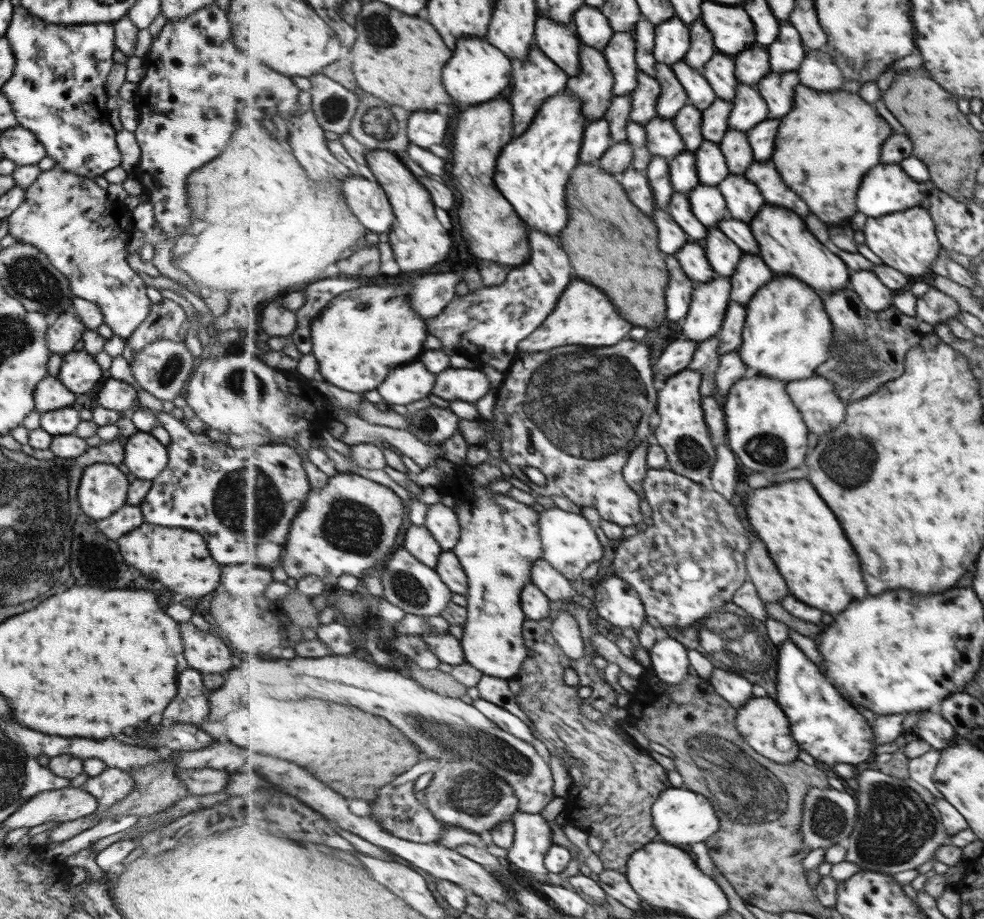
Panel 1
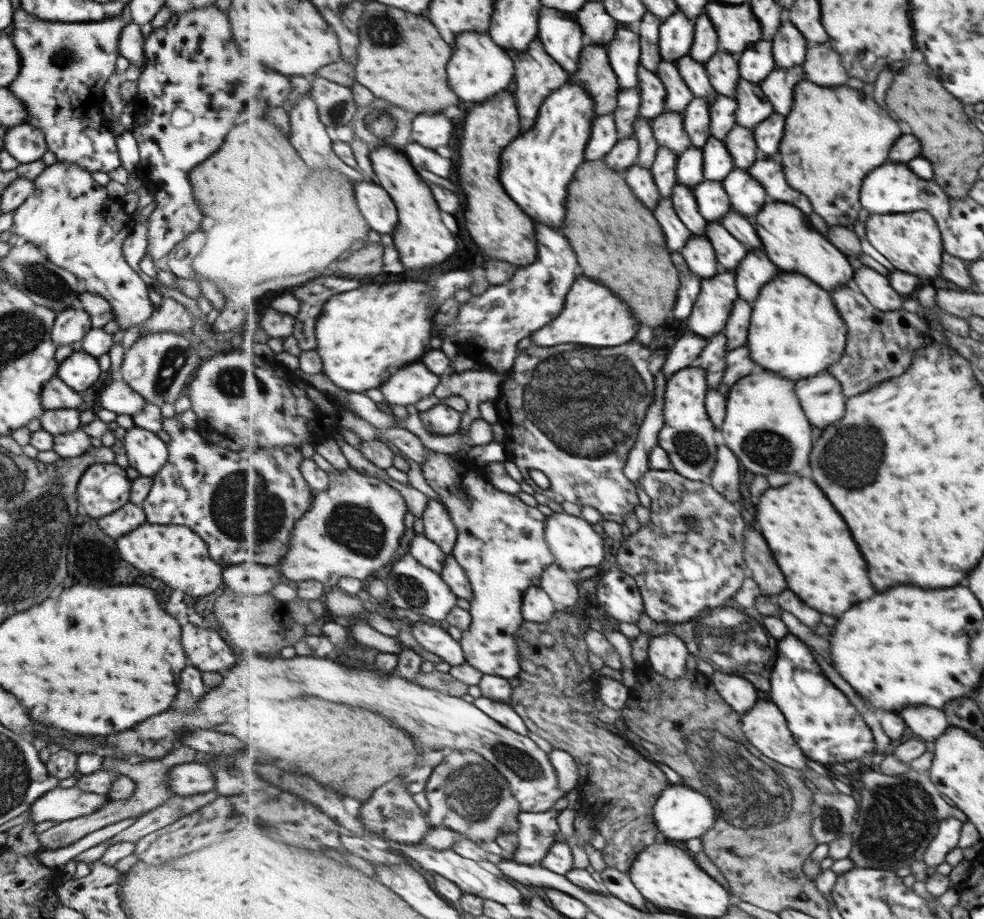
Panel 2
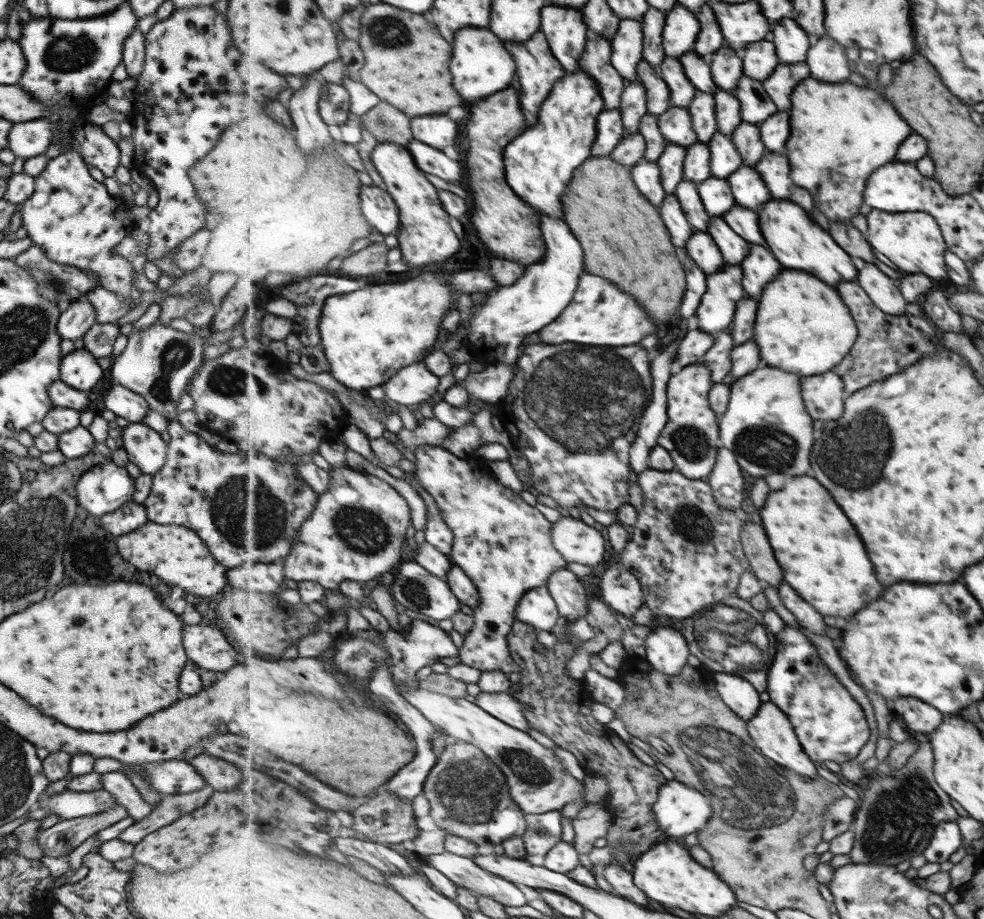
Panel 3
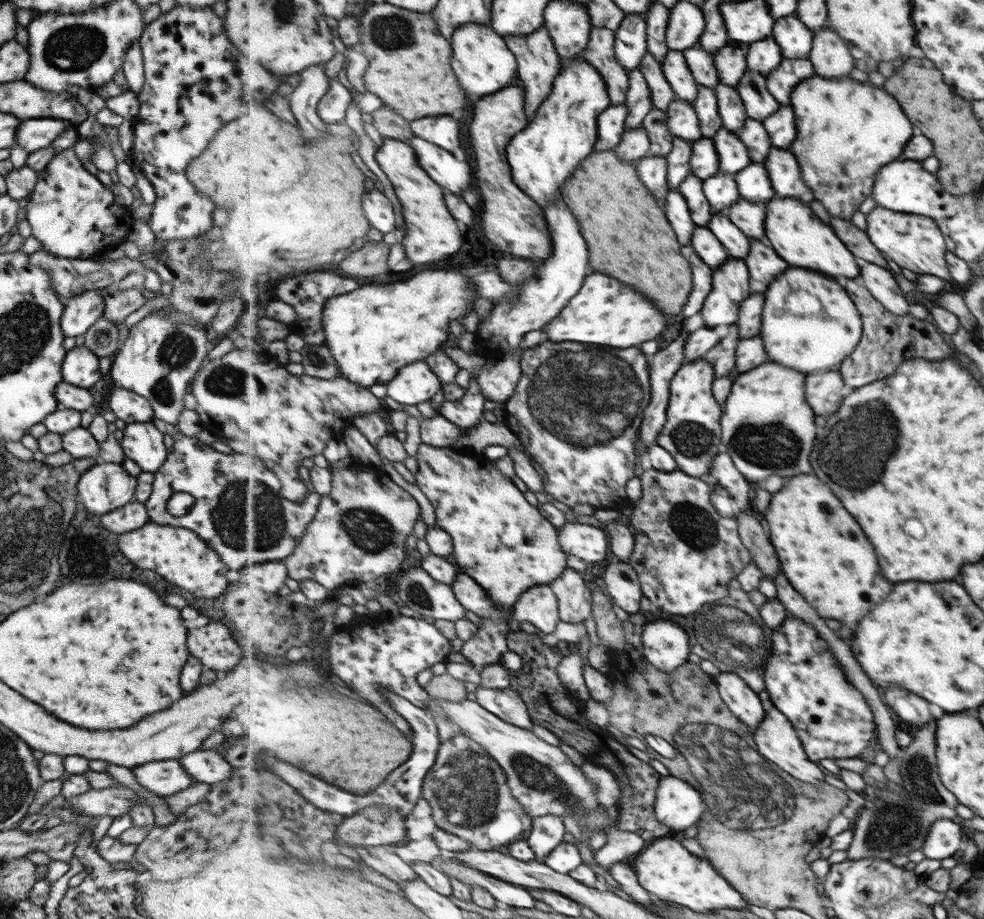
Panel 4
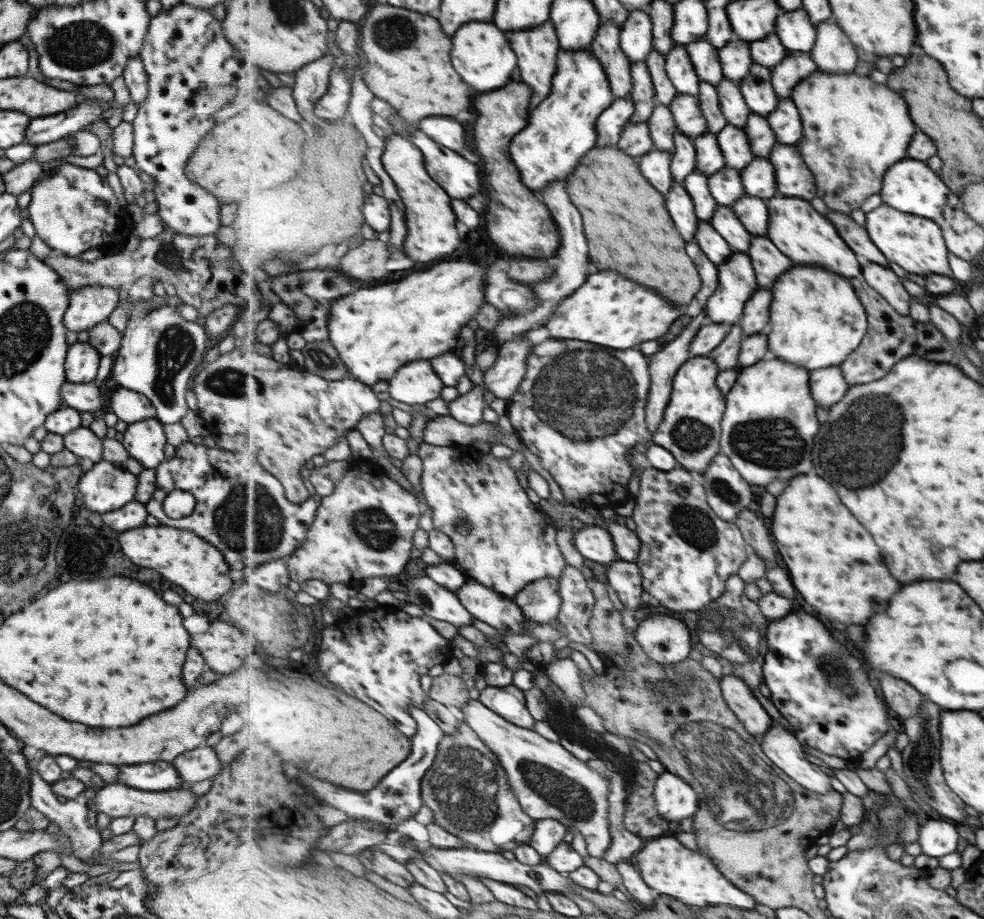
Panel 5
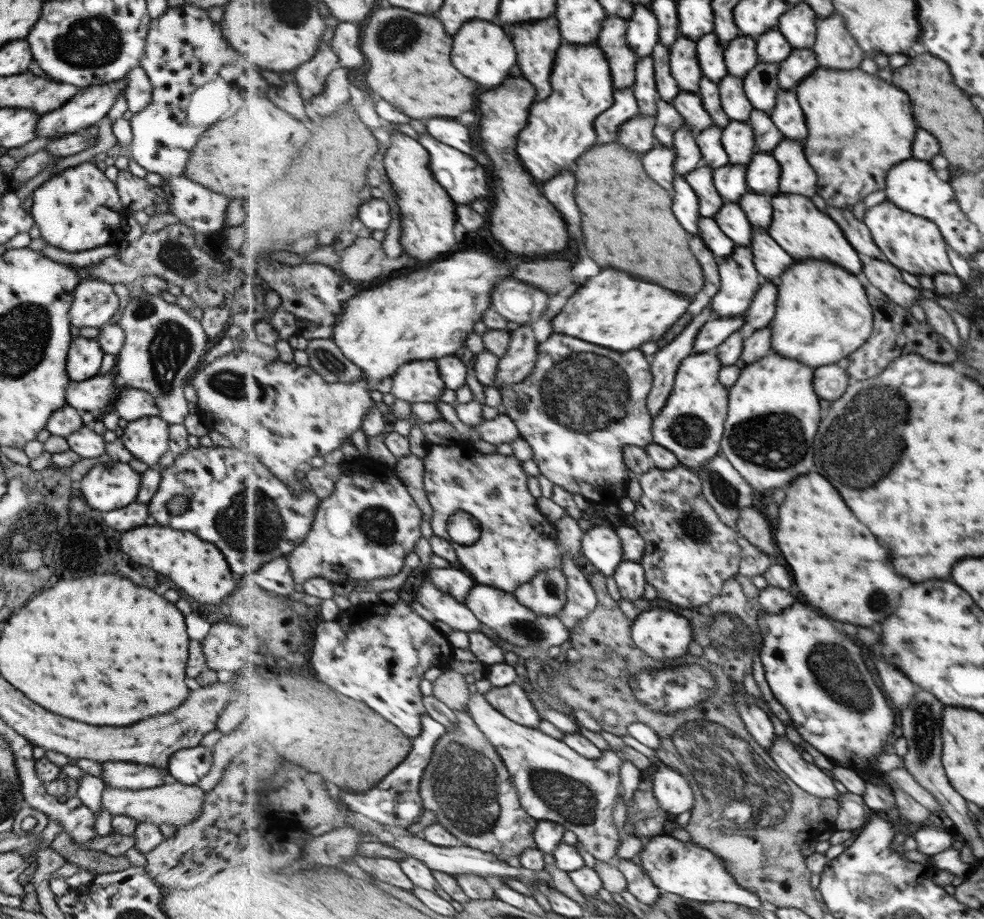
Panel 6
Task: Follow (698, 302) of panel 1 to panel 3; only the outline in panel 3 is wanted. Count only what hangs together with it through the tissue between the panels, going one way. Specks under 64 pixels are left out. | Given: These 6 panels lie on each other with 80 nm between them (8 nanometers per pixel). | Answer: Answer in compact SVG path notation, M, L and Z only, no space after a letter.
M725 264L716 273L708 275L708 289L698 308L698 329L708 333L729 330L738 302L746 296L741 265Z

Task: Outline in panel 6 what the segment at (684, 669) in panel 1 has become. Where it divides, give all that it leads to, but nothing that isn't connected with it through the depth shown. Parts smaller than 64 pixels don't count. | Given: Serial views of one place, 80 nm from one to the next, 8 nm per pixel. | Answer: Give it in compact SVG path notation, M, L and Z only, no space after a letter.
M653 606L632 624L632 637L655 660L677 660L689 654L689 644L693 642L691 623L685 615Z

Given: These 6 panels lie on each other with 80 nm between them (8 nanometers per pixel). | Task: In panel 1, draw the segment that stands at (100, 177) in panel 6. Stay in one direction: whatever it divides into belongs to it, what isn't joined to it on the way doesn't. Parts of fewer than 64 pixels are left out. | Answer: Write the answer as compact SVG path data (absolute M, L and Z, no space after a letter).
M59 167L40 171L37 179L25 190L23 201L7 216L8 234L15 240L34 246L70 282L73 296L96 304L103 323L113 335L126 339L148 316L150 302L145 295L146 286L125 261L129 236L135 229L129 208L117 200L109 200L106 190L101 190L94 180L62 171Z

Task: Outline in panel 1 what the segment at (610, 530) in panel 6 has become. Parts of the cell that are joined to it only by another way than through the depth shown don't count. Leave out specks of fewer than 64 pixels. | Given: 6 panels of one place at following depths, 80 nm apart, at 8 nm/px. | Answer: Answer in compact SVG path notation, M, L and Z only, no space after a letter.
M553 507L540 513L540 533L544 544L544 559L561 571L569 580L580 580L583 572L590 564L609 557L606 548L601 544L595 532L595 524L582 513L571 513Z

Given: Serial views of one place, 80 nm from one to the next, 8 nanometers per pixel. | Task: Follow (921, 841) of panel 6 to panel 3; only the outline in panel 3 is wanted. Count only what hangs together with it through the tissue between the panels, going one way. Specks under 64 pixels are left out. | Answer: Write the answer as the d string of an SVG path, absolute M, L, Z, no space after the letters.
M945 821L937 824L935 832L928 840L927 846L921 855L925 857L926 862L945 862L949 855L953 854L962 844L962 836L955 821Z

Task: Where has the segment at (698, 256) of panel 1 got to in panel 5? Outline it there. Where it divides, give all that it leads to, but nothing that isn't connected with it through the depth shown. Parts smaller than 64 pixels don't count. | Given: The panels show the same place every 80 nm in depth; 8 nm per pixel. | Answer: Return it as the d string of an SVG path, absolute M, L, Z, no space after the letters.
M700 220L695 240L701 246L701 250L707 254L707 258L717 266L727 262L735 253L727 240L710 222Z

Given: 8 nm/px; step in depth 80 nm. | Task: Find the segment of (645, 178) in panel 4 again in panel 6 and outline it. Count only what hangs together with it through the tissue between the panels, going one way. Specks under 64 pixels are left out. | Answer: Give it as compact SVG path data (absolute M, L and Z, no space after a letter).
M657 145L643 157L649 176L653 180L657 180L663 188L674 190L677 175L676 160L678 157L676 149Z

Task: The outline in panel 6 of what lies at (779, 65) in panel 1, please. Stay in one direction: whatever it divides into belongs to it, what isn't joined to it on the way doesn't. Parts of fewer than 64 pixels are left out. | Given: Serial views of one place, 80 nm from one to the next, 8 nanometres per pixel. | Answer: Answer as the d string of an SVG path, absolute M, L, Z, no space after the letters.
M800 2L780 18L777 28L786 36L793 48L811 48L816 43L818 14L807 2Z

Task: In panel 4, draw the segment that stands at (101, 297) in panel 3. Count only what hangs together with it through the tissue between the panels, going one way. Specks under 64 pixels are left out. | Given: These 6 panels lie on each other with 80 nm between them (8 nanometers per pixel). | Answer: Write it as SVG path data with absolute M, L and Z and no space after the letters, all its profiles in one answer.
M137 288L102 292L102 297L105 306L101 316L113 324L123 322L127 315L146 302Z

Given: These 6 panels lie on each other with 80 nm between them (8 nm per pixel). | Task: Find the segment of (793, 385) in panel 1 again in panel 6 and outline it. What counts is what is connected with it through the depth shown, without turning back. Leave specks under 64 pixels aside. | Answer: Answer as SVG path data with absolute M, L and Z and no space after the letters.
M844 363L828 364L815 369L814 385L821 398L839 400L853 380Z

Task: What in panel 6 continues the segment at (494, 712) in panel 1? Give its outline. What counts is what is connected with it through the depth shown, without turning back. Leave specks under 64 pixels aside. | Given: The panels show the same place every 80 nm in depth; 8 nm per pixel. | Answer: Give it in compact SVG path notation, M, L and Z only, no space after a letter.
M519 682L502 688L494 687L485 698L505 716L527 728L537 728L541 722L539 712Z

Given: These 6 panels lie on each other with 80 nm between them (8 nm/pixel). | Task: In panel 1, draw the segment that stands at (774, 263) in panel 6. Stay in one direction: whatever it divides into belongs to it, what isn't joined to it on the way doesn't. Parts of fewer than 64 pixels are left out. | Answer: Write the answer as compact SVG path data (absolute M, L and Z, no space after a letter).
M745 253L737 270L733 276L730 276L732 280L731 298L733 301L747 305L762 286L776 277L777 275L760 255Z

